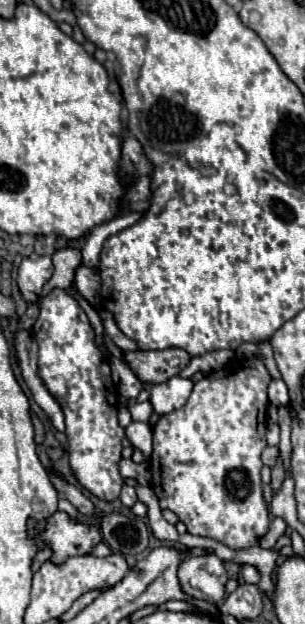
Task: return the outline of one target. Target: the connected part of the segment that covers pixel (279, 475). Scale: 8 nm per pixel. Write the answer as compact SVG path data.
M277 458L277 466L271 470L271 488L273 488L273 494L277 494L277 490L281 488L283 480L285 480L285 468L283 468L281 458Z

